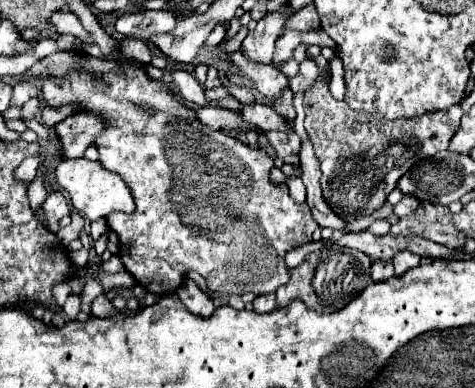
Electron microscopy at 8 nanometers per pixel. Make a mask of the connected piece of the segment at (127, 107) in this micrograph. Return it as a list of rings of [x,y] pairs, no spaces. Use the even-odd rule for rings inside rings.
[[[125,66],[125,76],[117,76],[115,72],[71,72],[61,78],[43,78],[41,90],[49,106],[79,102],[79,112],[89,108],[107,118],[109,128],[95,140],[99,162],[123,178],[137,204],[135,214],[111,214],[107,216],[107,224],[119,234],[117,256],[125,264],[125,270],[147,292],[155,296],[175,294],[175,290],[183,286],[189,270],[199,272],[205,278],[209,293],[221,292],[227,296],[241,296],[247,292],[253,292],[255,296],[271,294],[289,282],[285,252],[293,246],[313,242],[311,234],[315,232],[317,222],[307,210],[307,204],[295,204],[291,200],[287,184],[273,184],[269,180],[273,158],[265,150],[251,148],[233,136],[207,130],[207,126],[191,114],[191,108],[173,100],[165,84],[151,80],[137,66]],[[95,78],[107,80],[109,88],[105,92],[95,90]],[[173,196],[183,196],[183,202],[173,202]],[[181,208],[187,208],[187,220],[183,218]]]

